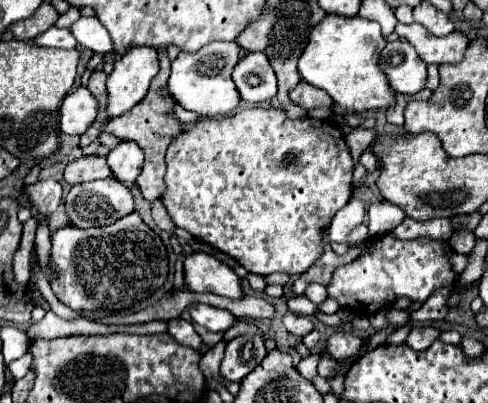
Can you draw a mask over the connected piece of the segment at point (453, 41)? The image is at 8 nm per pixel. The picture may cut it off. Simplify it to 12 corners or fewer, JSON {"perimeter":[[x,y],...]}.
{"perimeter":[[396,24],[426,64],[458,64],[470,44],[464,32],[434,38],[422,24]]}

